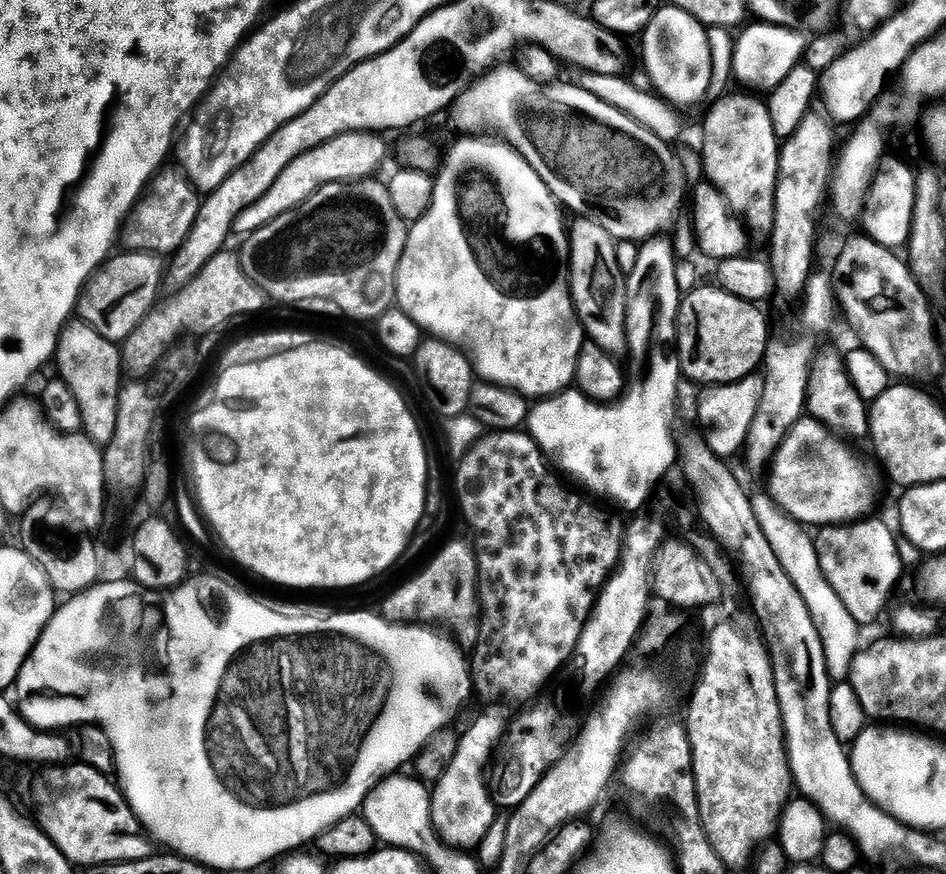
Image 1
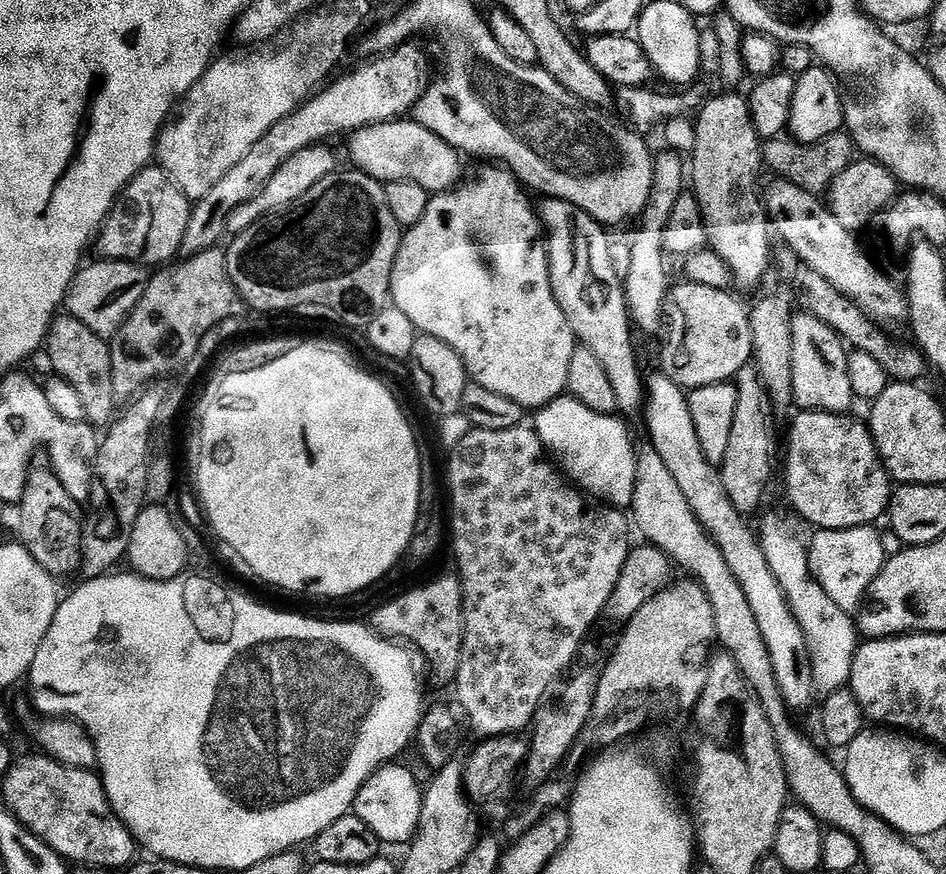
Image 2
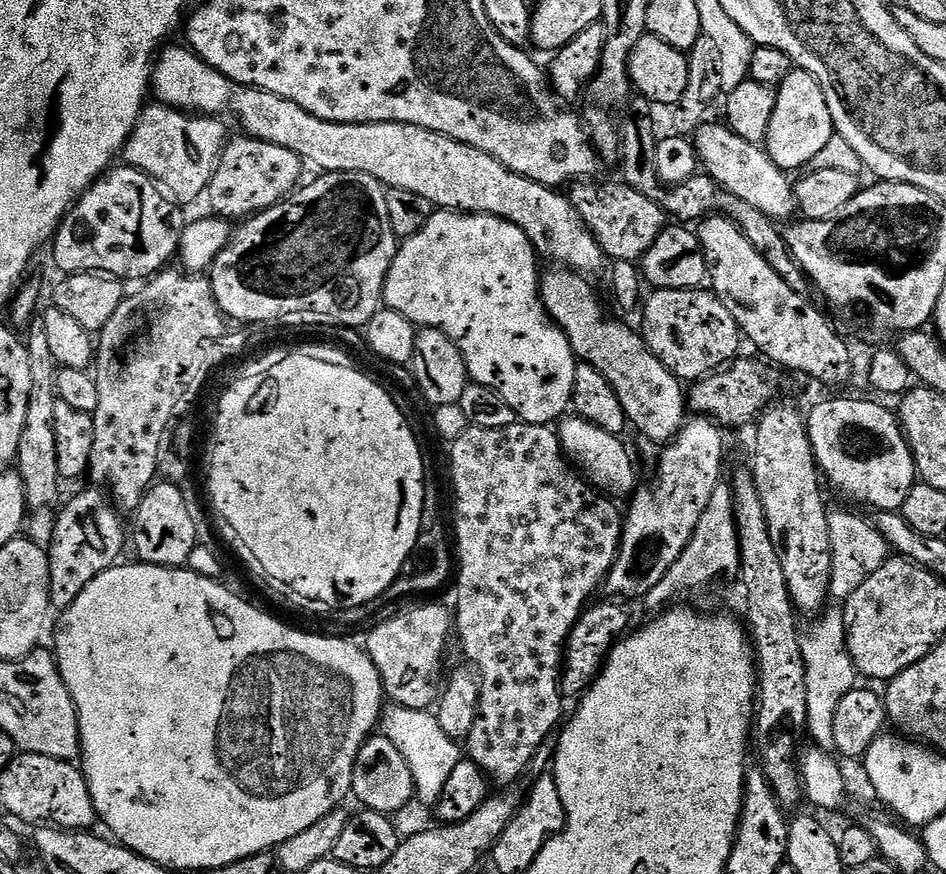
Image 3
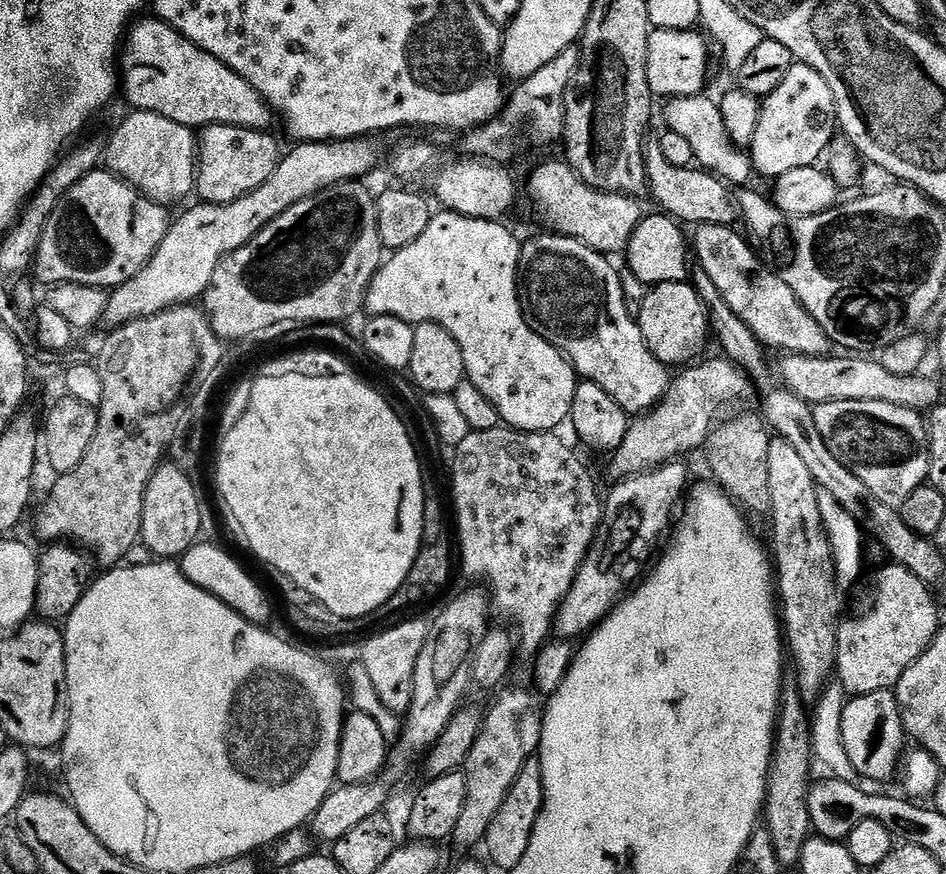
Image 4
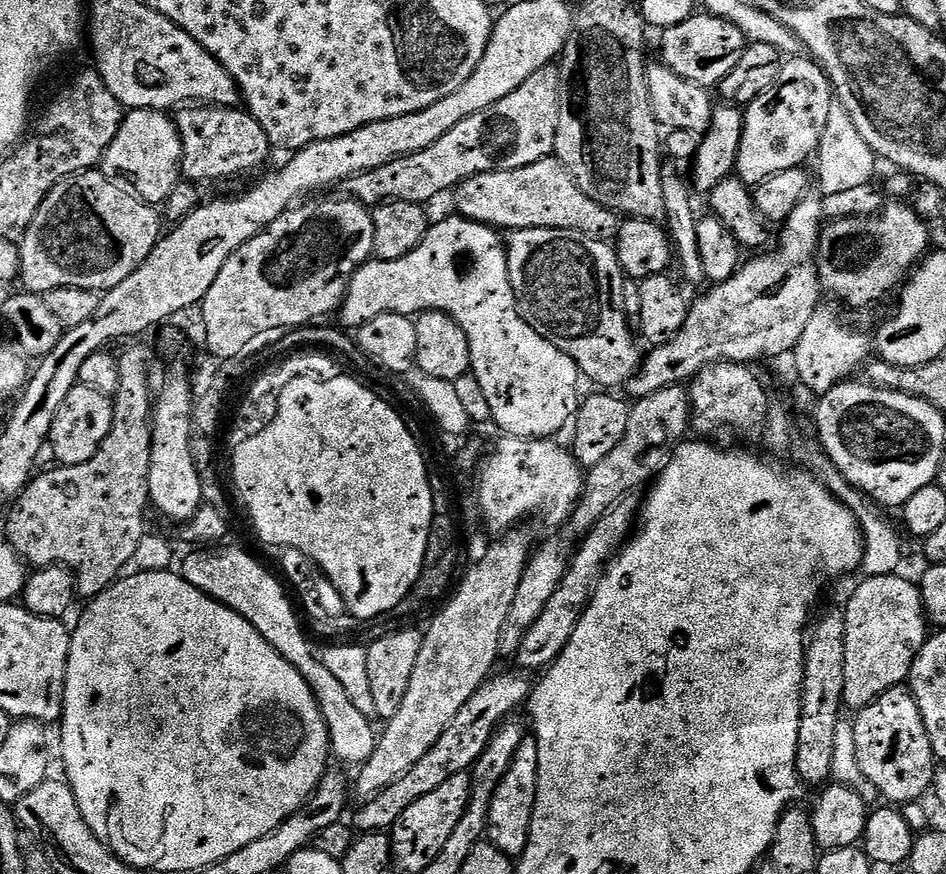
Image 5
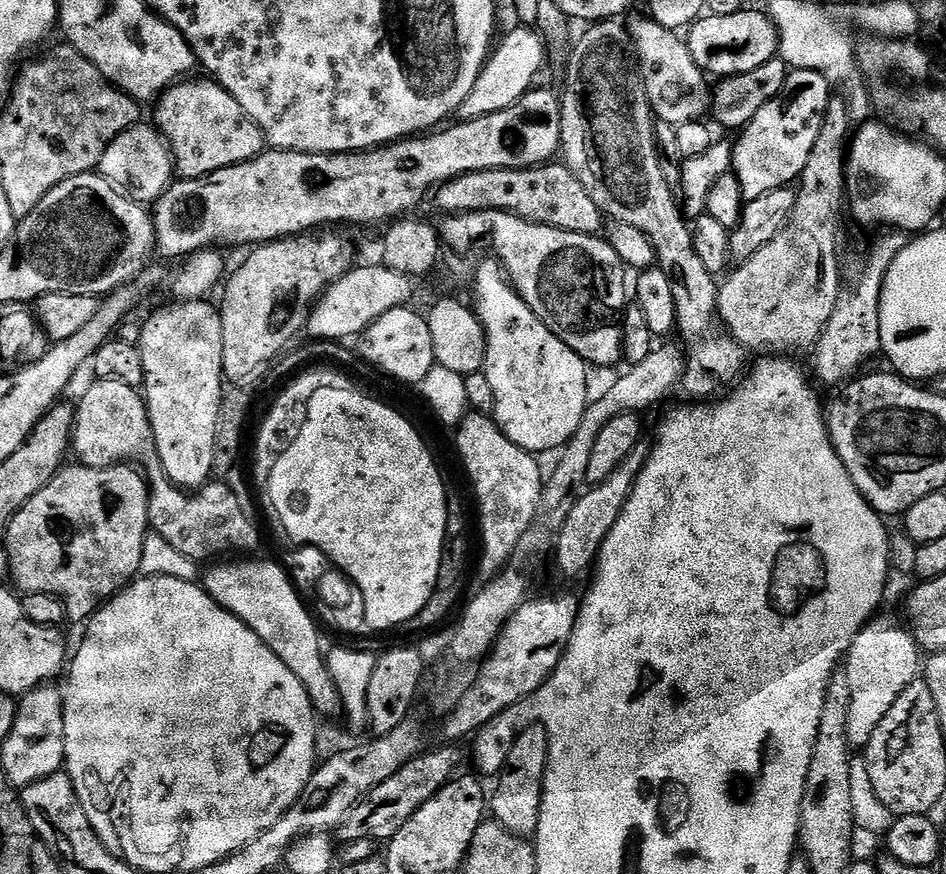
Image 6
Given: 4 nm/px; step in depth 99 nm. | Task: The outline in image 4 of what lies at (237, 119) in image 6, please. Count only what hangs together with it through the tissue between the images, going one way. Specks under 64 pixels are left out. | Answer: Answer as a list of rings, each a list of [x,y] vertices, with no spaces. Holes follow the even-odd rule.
[[[210,124],[198,132],[195,195],[206,204],[232,204],[258,190],[282,159],[282,151],[267,131],[239,128],[229,124]]]

